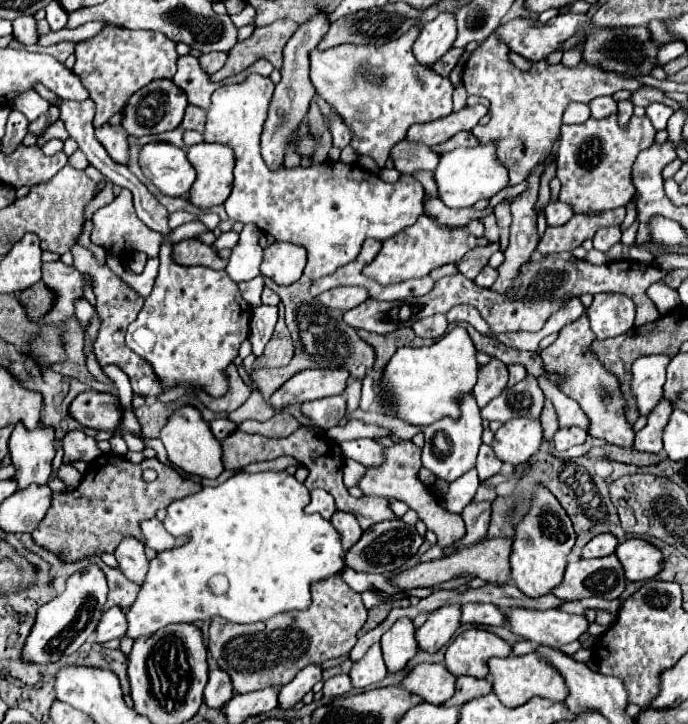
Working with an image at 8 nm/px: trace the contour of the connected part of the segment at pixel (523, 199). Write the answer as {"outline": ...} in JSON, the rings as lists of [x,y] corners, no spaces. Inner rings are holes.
{"outline":[[[545,162],[539,164],[527,178],[529,188],[511,204],[513,212],[513,224],[511,224],[511,238],[509,248],[505,250],[505,262],[499,266],[499,278],[491,286],[491,290],[499,294],[507,294],[511,290],[511,284],[515,276],[519,274],[519,268],[531,258],[531,254],[537,248],[537,214],[533,210],[537,202],[537,190],[539,190],[539,176],[545,170]]]}

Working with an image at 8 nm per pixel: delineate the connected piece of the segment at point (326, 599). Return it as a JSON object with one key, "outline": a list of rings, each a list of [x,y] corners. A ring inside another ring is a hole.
{"outline":[[[335,574],[311,584],[311,604],[307,610],[285,612],[255,624],[227,624],[227,620],[215,616],[209,628],[209,654],[219,668],[227,670],[237,694],[285,686],[305,666],[323,664],[325,660],[349,654],[365,620],[367,610],[361,602],[361,594],[353,592],[341,574]]]}

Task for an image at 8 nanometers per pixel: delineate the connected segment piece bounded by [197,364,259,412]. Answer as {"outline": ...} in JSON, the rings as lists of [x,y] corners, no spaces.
{"outline":[[[231,364],[231,366],[227,368],[227,378],[229,378],[229,392],[227,392],[223,398],[211,398],[211,396],[207,396],[205,392],[197,390],[199,400],[201,400],[209,410],[213,410],[213,412],[219,412],[219,408],[221,408],[223,412],[233,412],[233,410],[237,410],[237,406],[241,406],[241,404],[251,396],[253,390],[259,390],[255,384],[249,386],[249,384],[245,384],[245,382],[241,380],[241,376],[239,376],[235,364]]]}

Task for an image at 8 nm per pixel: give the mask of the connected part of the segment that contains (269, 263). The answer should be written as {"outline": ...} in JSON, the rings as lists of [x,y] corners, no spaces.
{"outline":[[[273,242],[263,250],[261,274],[277,284],[287,286],[301,278],[305,260],[307,260],[305,248],[287,242]]]}

